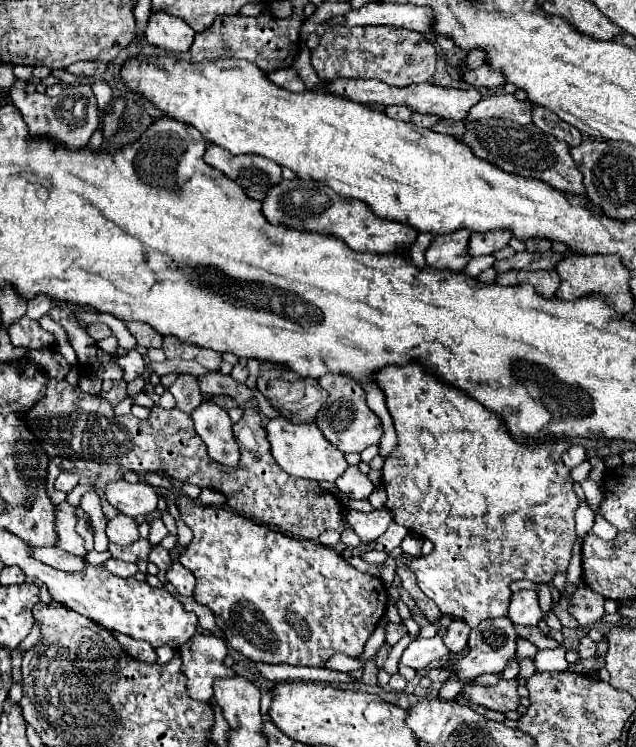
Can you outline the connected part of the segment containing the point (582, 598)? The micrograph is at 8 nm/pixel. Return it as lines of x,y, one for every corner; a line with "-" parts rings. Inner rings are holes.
580,585
570,599
568,613
578,621
580,627
592,627
604,617
604,597
590,591
588,585

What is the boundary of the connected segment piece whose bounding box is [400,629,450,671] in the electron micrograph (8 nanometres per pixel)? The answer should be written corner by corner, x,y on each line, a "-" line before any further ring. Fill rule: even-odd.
444,629
432,639
416,639
416,641
412,641
406,647
406,651
402,653
400,663
408,665
408,667
414,667
418,671
418,669
428,669
434,663
446,659
450,655
450,649
442,643
442,635
444,635

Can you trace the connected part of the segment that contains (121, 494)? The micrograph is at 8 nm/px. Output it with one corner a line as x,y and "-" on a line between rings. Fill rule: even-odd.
124,479
112,481
106,487
106,497
120,513
130,517
148,515
156,511
156,505
158,505
158,495
154,487
150,487
144,481
138,481
138,483
128,483

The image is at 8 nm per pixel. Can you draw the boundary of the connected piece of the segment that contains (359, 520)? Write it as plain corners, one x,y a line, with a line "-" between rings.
386,507
376,509
372,513
360,513
354,509
346,509
344,517
346,517
346,523
356,531
360,541
376,541
392,523
392,515
390,511
386,511

